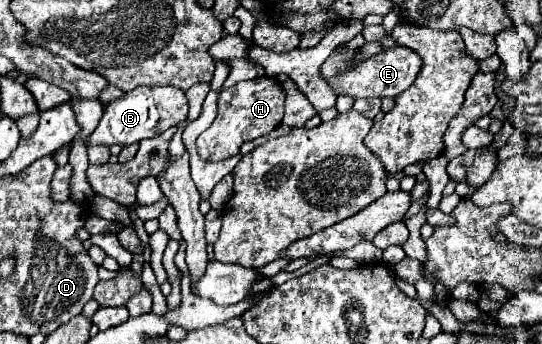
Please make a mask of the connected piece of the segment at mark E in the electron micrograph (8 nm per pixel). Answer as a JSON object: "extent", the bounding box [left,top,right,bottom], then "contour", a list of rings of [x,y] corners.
{"extent":[320,45,422,99],"contour":[[[338,45],[334,49],[334,53],[322,63],[320,73],[328,81],[330,89],[336,95],[348,95],[354,99],[360,99],[360,97],[396,97],[414,83],[416,75],[420,73],[420,67],[422,67],[420,55],[408,47],[402,47],[402,45],[384,49],[378,55],[366,57],[358,63],[354,63],[354,59],[356,59],[356,49],[348,49],[346,45]]]}

